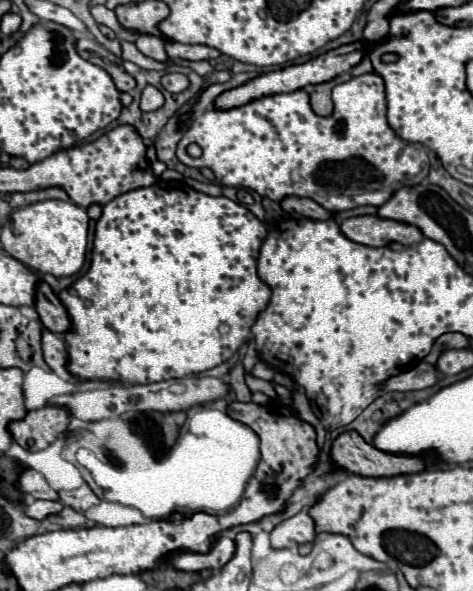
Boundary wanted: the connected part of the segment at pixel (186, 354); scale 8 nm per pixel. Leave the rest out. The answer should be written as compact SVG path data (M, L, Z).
M155 181L151 187L133 189L115 197L103 207L101 219L97 221L95 229L95 243L91 255L89 271L77 279L69 289L59 293L61 303L65 305L73 329L65 333L69 343L69 371L79 379L109 379L121 383L157 383L167 379L181 379L185 375L201 373L225 363L249 337L249 329L255 323L257 315L267 307L271 289L259 279L257 275L257 257L261 243L267 235L265 225L243 205L227 199L227 197L209 197L187 187L183 181Z

